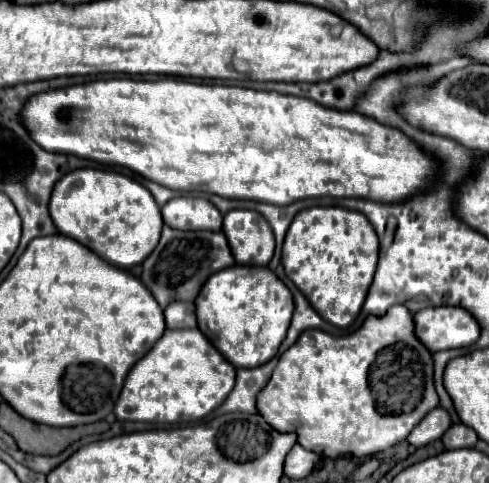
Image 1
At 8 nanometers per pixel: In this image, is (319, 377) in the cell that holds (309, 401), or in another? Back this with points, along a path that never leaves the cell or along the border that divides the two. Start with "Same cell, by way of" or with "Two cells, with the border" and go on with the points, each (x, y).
Same cell, by way of (310, 392)

